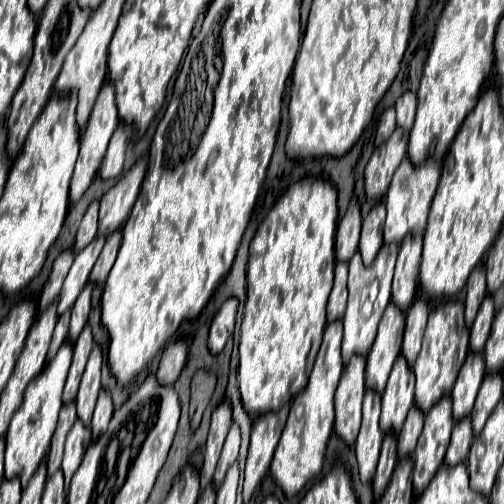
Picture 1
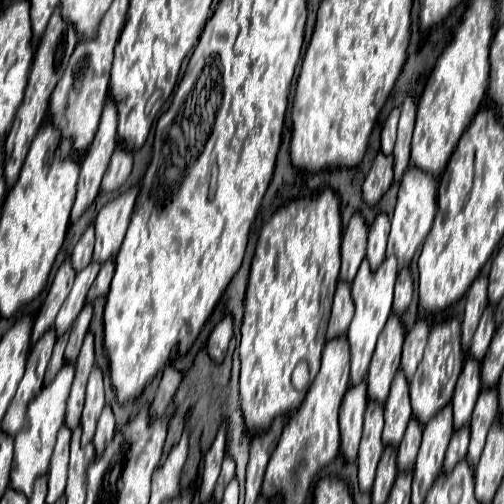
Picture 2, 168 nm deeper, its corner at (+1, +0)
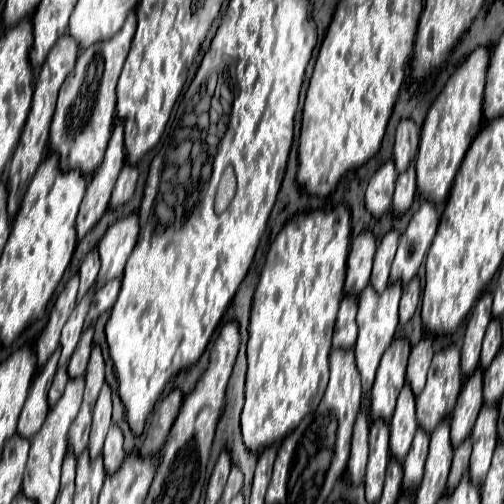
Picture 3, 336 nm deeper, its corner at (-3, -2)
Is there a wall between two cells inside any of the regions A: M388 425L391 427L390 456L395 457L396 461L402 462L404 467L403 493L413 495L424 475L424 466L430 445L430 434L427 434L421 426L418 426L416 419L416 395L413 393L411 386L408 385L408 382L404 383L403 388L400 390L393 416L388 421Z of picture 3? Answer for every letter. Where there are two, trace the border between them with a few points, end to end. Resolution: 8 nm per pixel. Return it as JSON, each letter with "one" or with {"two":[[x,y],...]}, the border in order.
{"A":{"two":[[418,426],[410,444],[402,462]]}}

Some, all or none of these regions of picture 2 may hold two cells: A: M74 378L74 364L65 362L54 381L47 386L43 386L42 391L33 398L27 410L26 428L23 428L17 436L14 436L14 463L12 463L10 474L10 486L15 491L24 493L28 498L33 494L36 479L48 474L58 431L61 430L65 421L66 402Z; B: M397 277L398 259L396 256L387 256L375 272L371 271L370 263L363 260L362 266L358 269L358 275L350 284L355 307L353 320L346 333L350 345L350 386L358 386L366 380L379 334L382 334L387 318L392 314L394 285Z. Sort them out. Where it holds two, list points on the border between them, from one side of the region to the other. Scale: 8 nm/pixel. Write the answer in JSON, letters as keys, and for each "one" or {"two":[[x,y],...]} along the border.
{"A":"one","B":"one"}

